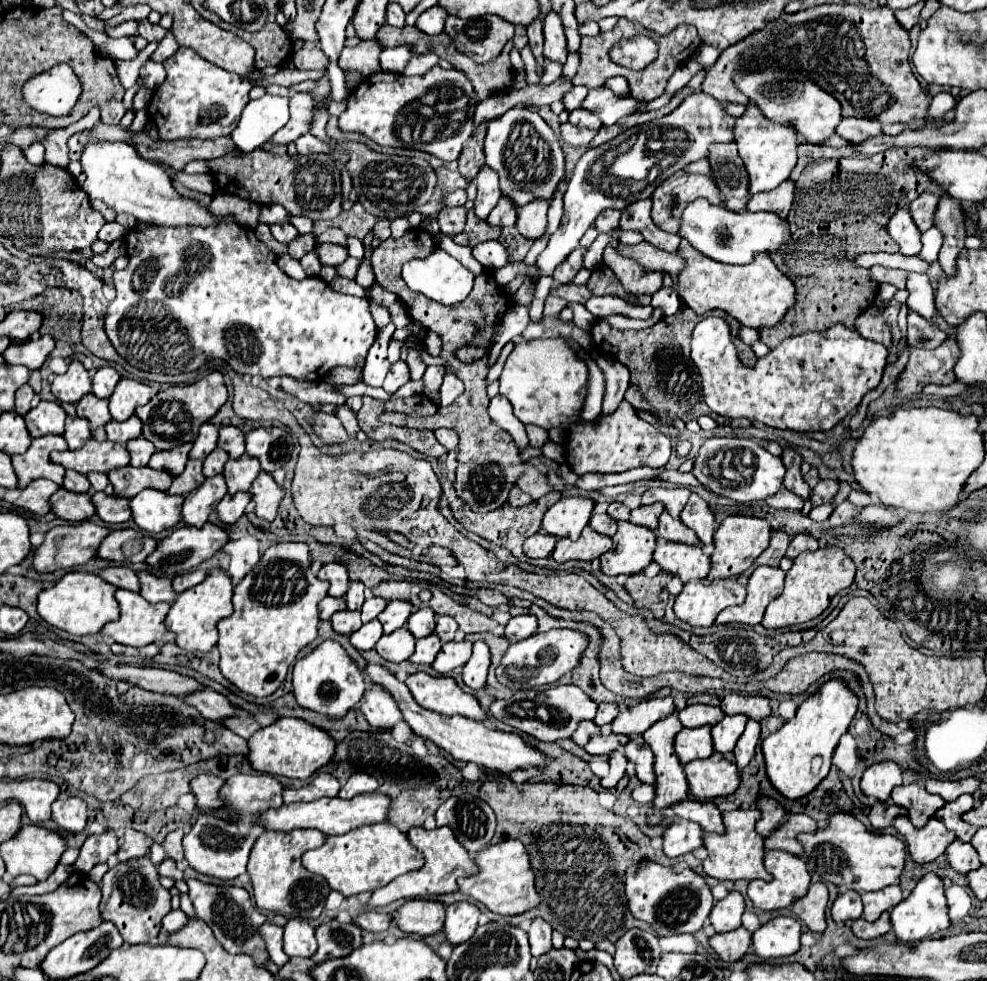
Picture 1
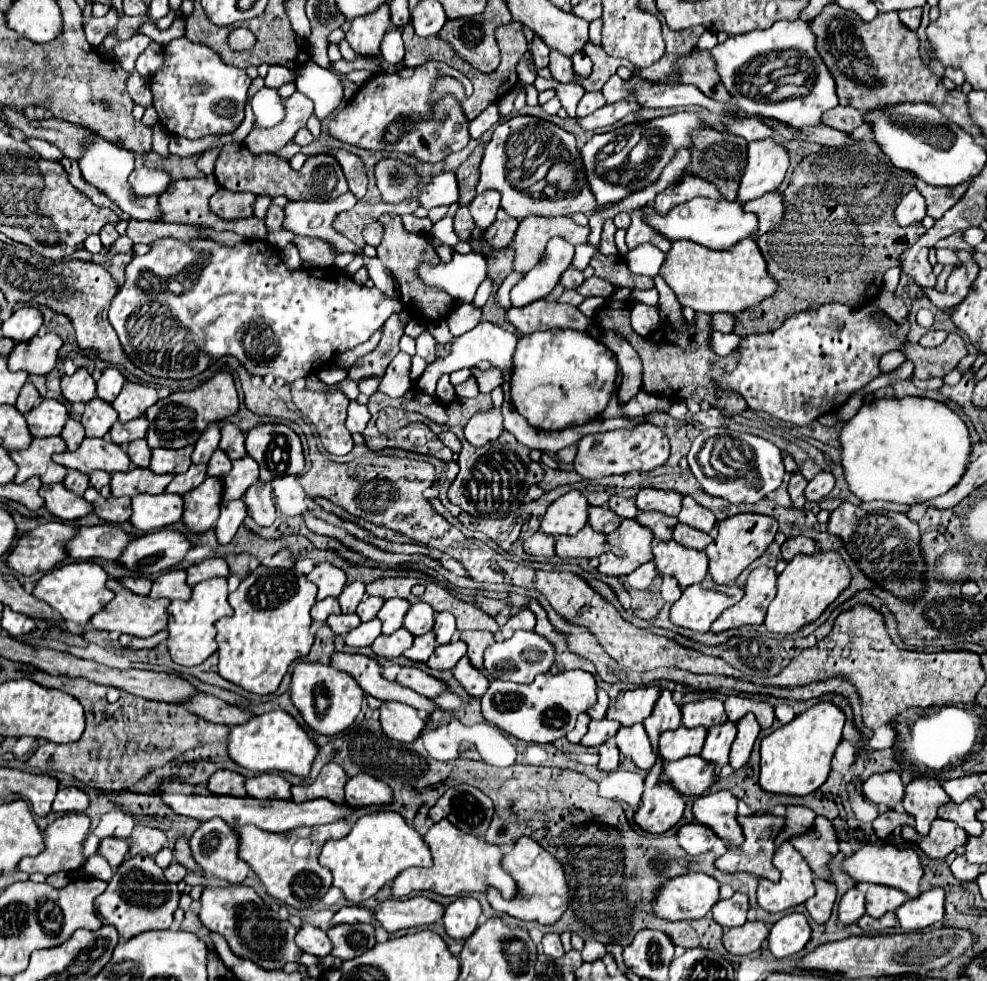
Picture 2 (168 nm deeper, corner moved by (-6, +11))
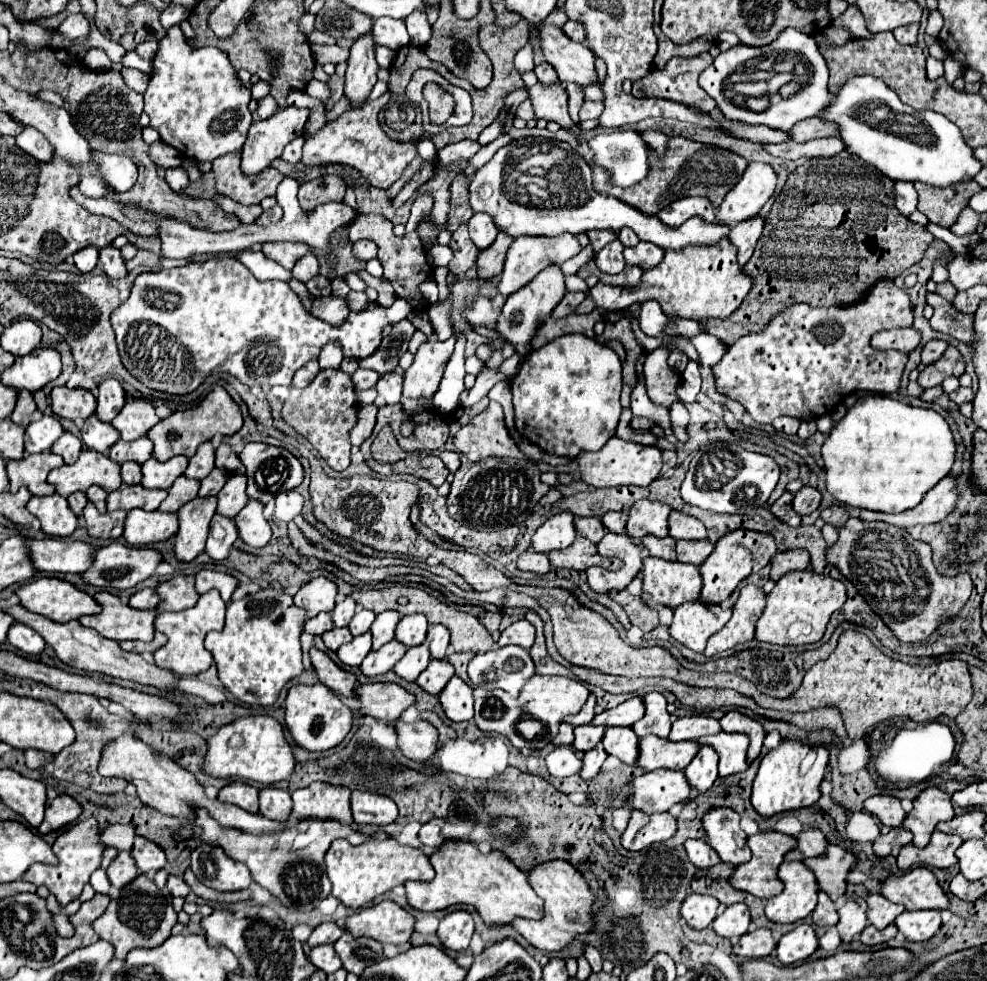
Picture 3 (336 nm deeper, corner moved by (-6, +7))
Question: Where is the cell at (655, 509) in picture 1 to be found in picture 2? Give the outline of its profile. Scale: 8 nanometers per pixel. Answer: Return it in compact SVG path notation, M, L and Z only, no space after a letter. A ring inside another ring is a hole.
M639 513L637 521L639 521L643 527L651 529L653 537L659 539L659 541L669 541L669 539L673 537L675 525L679 523L677 519L663 517L663 515L659 515L659 513Z

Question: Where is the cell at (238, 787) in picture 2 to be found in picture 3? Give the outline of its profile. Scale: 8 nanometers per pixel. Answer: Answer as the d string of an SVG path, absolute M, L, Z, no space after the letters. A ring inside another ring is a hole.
M231 781L229 785L225 785L217 799L223 803L233 803L249 813L257 813L259 811L259 803L257 803L257 791L255 787L243 783L243 781Z

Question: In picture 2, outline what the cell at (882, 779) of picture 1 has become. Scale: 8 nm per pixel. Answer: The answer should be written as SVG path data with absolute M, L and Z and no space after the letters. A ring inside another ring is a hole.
M887 771L881 775L873 775L863 783L863 793L869 801L877 805L885 805L889 809L897 809L905 795L905 785L901 783L895 771Z

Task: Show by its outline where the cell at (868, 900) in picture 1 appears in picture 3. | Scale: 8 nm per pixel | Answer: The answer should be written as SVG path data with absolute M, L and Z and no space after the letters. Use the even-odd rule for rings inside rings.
M869 893L867 895L867 919L877 929L885 929L887 925L891 925L895 921L895 917L901 915L903 911L905 911L903 905L891 903L879 893Z

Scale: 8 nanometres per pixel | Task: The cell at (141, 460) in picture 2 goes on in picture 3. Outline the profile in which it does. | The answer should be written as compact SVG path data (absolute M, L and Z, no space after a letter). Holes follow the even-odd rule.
M133 461L123 463L123 465L121 465L121 477L123 477L123 483L127 483L127 485L137 485L137 483L141 483L141 479L143 479L143 475L141 475L141 465L135 465Z

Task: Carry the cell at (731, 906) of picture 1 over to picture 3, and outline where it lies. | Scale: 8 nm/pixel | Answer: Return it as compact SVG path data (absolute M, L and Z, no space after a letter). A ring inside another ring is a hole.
M733 903L725 907L713 921L713 931L721 937L741 937L747 933L749 927L749 907L745 903Z

